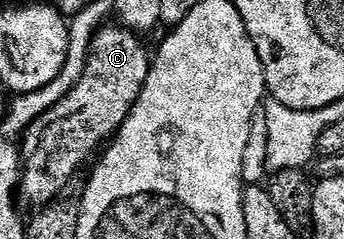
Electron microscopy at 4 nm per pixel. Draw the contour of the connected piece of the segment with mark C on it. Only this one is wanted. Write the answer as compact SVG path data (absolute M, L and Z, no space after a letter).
M120 23L102 25L88 42L85 70L79 83L31 123L19 145L23 162L19 193L33 207L44 207L58 200L73 176L98 156L102 146L116 138L143 91L143 83L147 83L151 53L141 41L144 40L138 34Z

